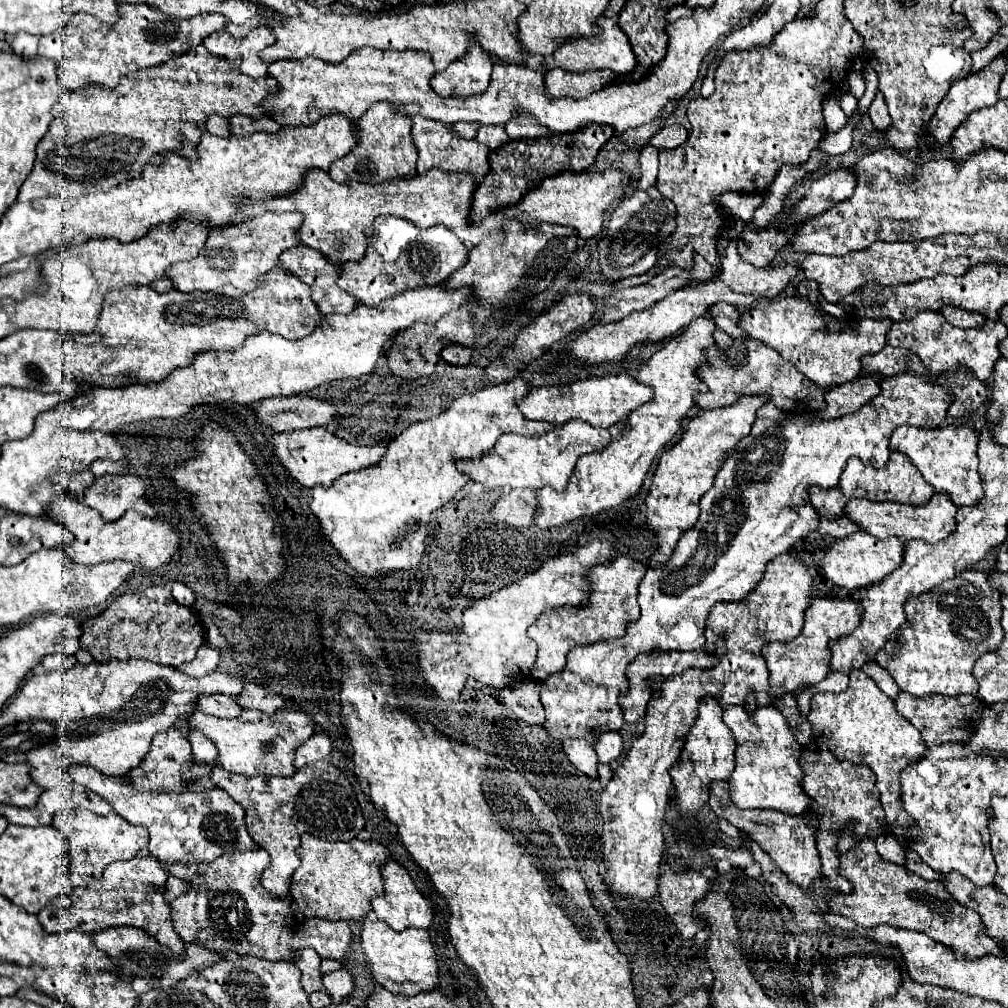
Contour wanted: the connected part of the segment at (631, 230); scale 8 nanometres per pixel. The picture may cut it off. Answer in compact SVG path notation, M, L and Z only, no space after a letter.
M651 186L649 190L637 190L631 198L619 202L613 210L611 220L601 234L599 242L599 268L609 280L621 280L637 274L645 274L657 260L659 246L671 236L677 228L675 224L677 208L671 200L661 200L661 192Z

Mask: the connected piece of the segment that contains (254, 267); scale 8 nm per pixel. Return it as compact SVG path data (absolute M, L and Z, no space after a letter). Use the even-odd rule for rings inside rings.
M265 212L263 216L255 216L243 224L233 224L227 228L219 228L209 232L209 238L199 252L199 258L191 262L179 262L167 272L167 278L173 282L175 290L181 292L197 292L197 290L217 290L225 284L233 284L243 292L251 292L257 288L257 280L277 268L281 264L279 256L283 250L299 246L299 234L293 228L293 222L283 214Z

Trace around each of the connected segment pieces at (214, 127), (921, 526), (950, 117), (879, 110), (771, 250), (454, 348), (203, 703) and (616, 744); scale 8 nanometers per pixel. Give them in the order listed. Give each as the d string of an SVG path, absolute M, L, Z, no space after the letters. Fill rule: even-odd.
M211 116L207 120L207 132L221 136L221 138L231 138L231 130L229 130L229 122L221 116Z
M935 494L927 506L907 506L899 502L863 502L863 500L851 500L845 506L845 516L849 516L855 524L859 524L865 532L869 532L875 538L903 538L905 542L911 538L921 538L925 542L937 544L943 542L949 534L955 530L955 516L959 506L949 498L949 494Z
M999 54L997 58L993 58L985 68L981 68L979 72L967 76L967 78L961 78L961 80L955 80L951 82L951 88L947 92L947 96L943 98L943 102L939 104L935 116L931 118L929 122L929 128L927 128L927 134L935 136L939 146L947 144L949 138L953 136L953 132L959 128L959 124L967 118L967 114L971 114L973 110L979 110L979 108L985 108L985 106L993 106L999 98L997 98L997 88L999 88L999 82L1003 78L1007 70L1007 58L1003 54Z
M877 92L873 104L869 106L869 116L871 116L873 126L875 126L877 130L881 130L881 132L885 132L887 126L891 124L891 118L889 118L889 114L887 114L887 104L883 102L883 94Z
M771 226L763 232L743 232L737 242L737 252L745 262L751 262L757 268L769 266L775 254L787 244L787 238L779 232L777 226Z
M457 344L445 346L445 348L441 350L441 356L443 356L449 364L455 364L455 366L465 366L465 364L469 364L471 354L473 354L473 350L471 350L469 346L457 346Z
M225 694L201 696L197 700L197 708L205 714L213 714L219 718L235 718L241 712L241 708L235 704L235 700L231 696L225 696Z
M605 732L599 736L599 742L595 744L595 752L601 764L611 764L613 760L617 760L621 750L623 750L623 742L619 732Z

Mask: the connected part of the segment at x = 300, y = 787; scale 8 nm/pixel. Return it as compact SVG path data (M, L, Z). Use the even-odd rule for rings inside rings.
M325 760L315 762L313 766L303 766L289 778L243 778L215 766L211 770L211 782L243 806L249 836L271 856L271 864L261 874L261 884L277 898L291 896L293 870L301 864L295 850L299 848L302 834L315 834L325 840L353 840L365 826L351 782Z

